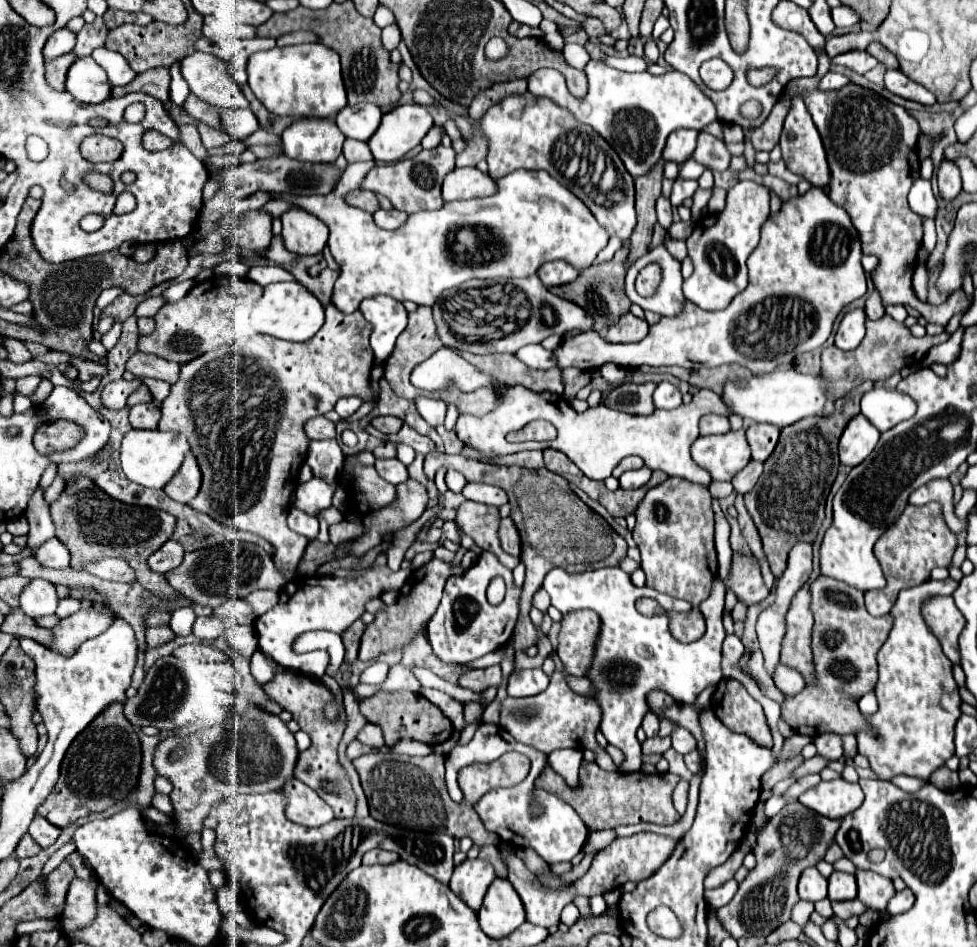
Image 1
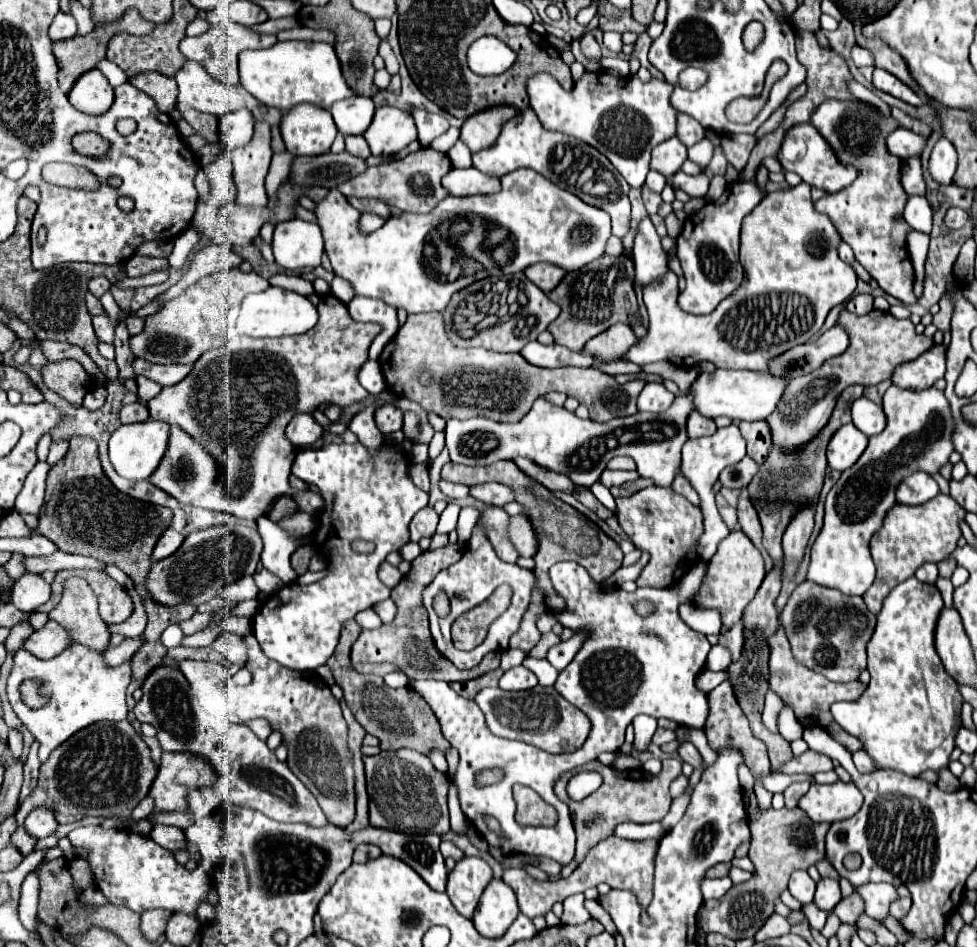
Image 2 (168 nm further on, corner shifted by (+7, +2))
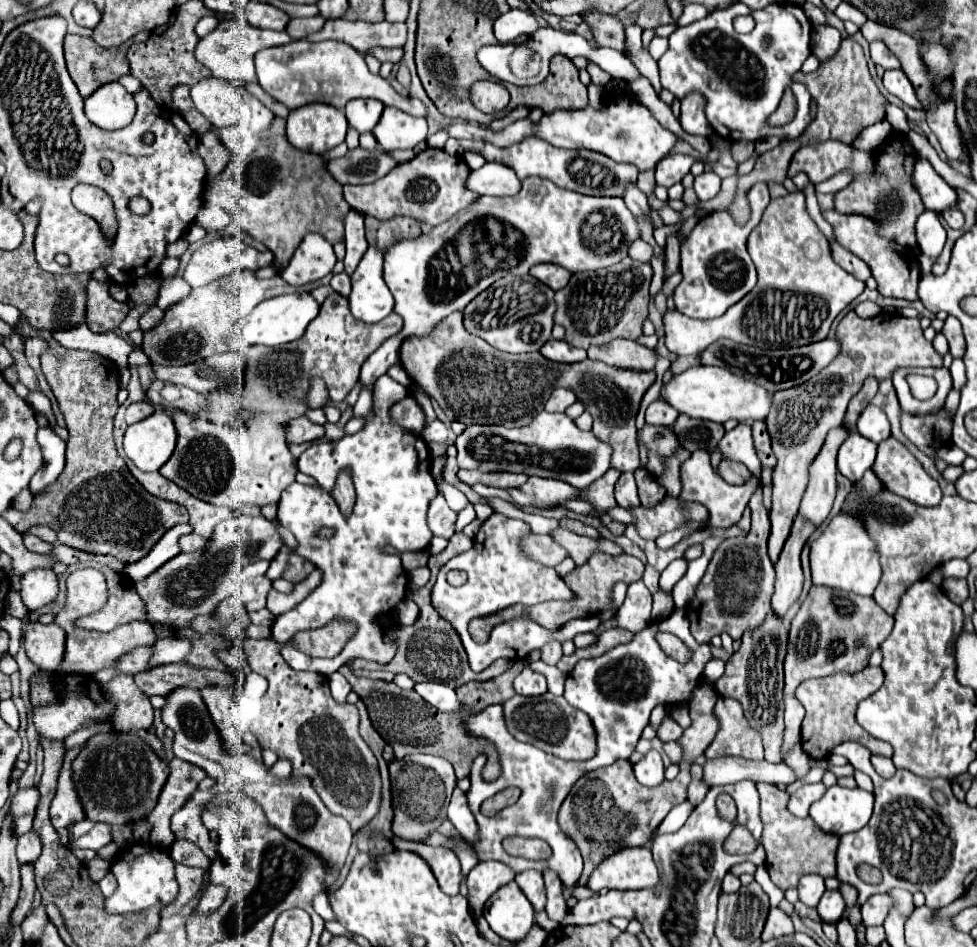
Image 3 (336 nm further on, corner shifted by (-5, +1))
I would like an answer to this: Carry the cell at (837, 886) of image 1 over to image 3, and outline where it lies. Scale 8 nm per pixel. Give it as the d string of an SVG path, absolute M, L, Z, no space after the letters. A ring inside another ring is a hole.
M826 891L818 903L818 913L826 923L836 923L844 915L844 909L846 903L840 891Z

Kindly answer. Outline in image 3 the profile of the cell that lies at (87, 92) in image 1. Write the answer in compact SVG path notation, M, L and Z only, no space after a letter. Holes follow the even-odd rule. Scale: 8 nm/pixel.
M106 83L100 89L96 89L86 101L84 101L86 117L102 127L102 129L122 129L126 127L136 111L136 103L132 95L118 83Z

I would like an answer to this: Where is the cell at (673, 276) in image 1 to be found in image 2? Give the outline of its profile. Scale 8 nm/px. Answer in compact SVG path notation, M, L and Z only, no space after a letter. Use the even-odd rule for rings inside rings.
M642 218L636 228L634 238L634 264L636 264L636 286L644 288L652 280L658 280L668 264L666 264L666 252L660 246L660 238L656 234L656 228L652 226L650 218Z

